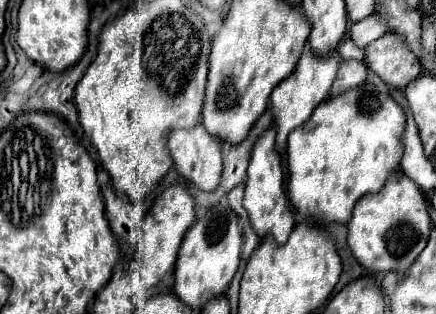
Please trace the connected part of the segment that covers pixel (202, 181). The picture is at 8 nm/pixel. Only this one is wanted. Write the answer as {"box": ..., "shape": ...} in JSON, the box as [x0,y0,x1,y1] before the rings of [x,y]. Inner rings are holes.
{"box":[168,123,222,191],"shape":[[[202,123],[194,129],[174,129],[168,137],[168,151],[174,161],[174,169],[192,185],[202,191],[214,191],[220,183],[222,173],[222,155],[220,155],[220,139],[210,135]]]}

